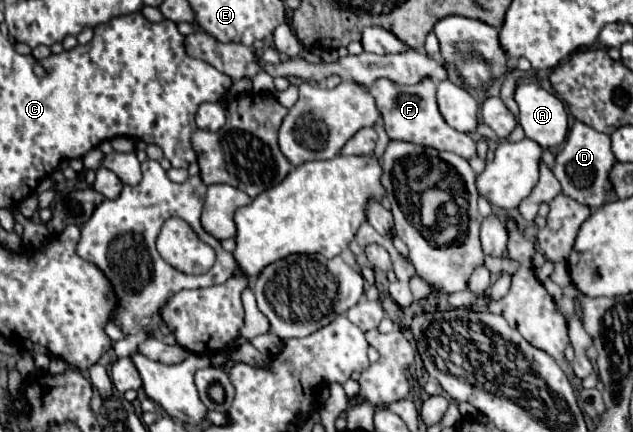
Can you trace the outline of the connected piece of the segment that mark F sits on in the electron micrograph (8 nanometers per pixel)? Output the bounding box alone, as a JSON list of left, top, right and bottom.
[369,77,475,159]

